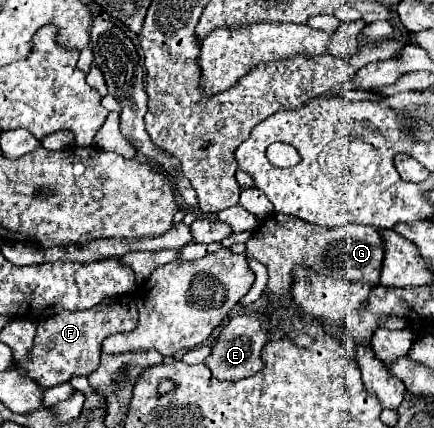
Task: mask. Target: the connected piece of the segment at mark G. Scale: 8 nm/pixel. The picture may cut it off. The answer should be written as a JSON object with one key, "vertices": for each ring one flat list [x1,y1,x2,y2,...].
{"vertices":[[272,213,264,219,262,229,252,233,252,239,246,241,246,255,260,261,268,269,268,293,286,297,290,295,290,283,294,283,296,265,304,265,314,269,320,275,328,275,334,279,360,281,370,287,380,285,380,269,382,269,382,239,378,229,370,225,346,225,346,227,320,227,296,219,292,215]]}

